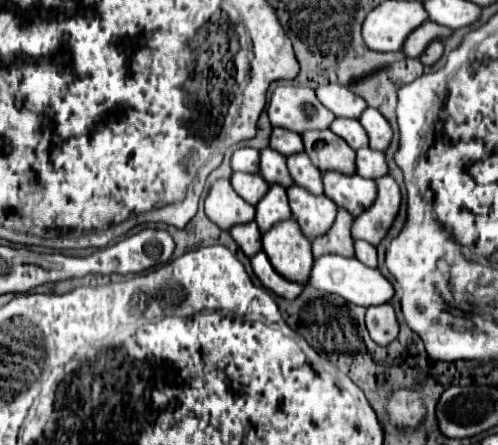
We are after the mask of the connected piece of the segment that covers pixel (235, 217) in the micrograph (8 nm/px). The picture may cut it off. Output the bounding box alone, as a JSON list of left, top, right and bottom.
[206,178,254,230]

